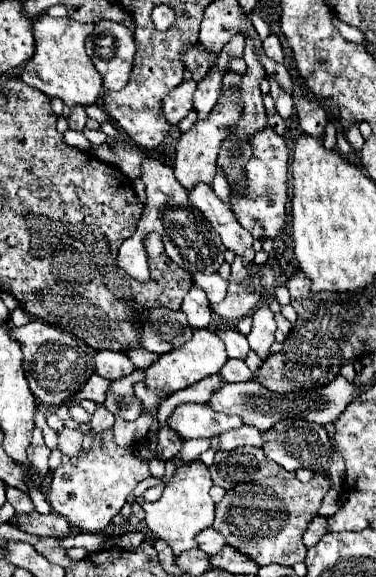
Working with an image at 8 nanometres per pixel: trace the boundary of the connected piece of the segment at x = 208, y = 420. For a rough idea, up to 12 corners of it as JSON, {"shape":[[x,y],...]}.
{"shape":[[179,404],[167,418],[183,440],[211,438],[243,420],[209,404]]}

